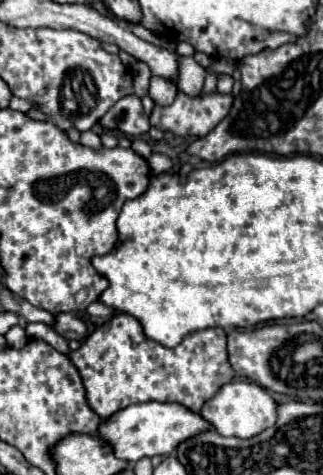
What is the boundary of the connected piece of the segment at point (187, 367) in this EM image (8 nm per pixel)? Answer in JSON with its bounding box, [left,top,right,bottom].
[28,313,234,421]

